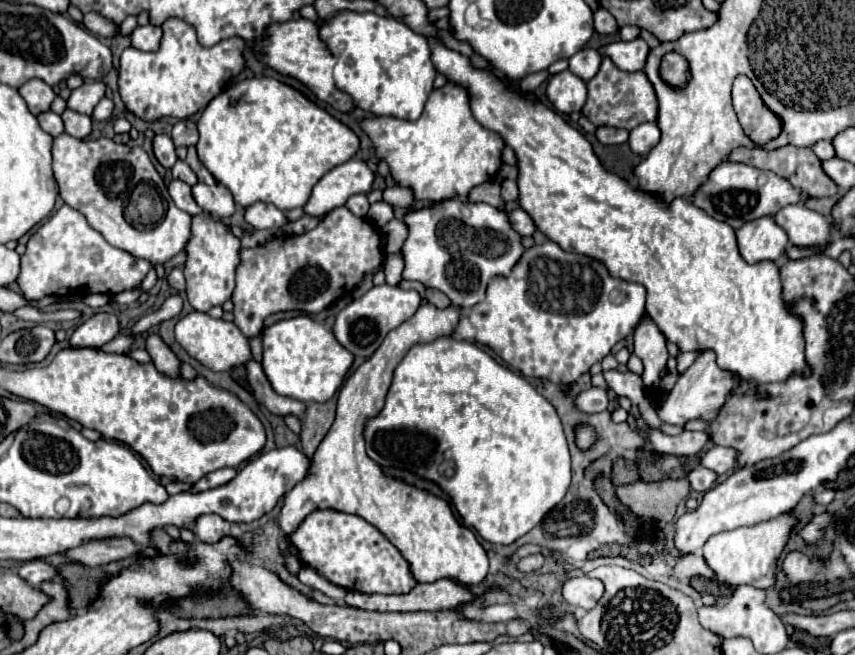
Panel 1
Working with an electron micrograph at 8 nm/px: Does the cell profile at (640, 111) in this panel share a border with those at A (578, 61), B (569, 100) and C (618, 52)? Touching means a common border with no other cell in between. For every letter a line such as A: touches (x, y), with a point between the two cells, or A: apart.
A: touches (597, 71)
B: touches (587, 96)
C: touches (620, 68)

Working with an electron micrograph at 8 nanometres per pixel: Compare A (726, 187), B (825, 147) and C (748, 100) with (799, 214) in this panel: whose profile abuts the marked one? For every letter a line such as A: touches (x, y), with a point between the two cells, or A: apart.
A: touches (785, 206)
B: apart
C: apart

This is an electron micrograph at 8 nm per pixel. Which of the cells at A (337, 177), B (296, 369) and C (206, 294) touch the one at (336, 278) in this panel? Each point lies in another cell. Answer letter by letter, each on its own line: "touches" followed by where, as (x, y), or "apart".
A: touches (332, 210)
B: touches (307, 313)
C: touches (236, 272)

